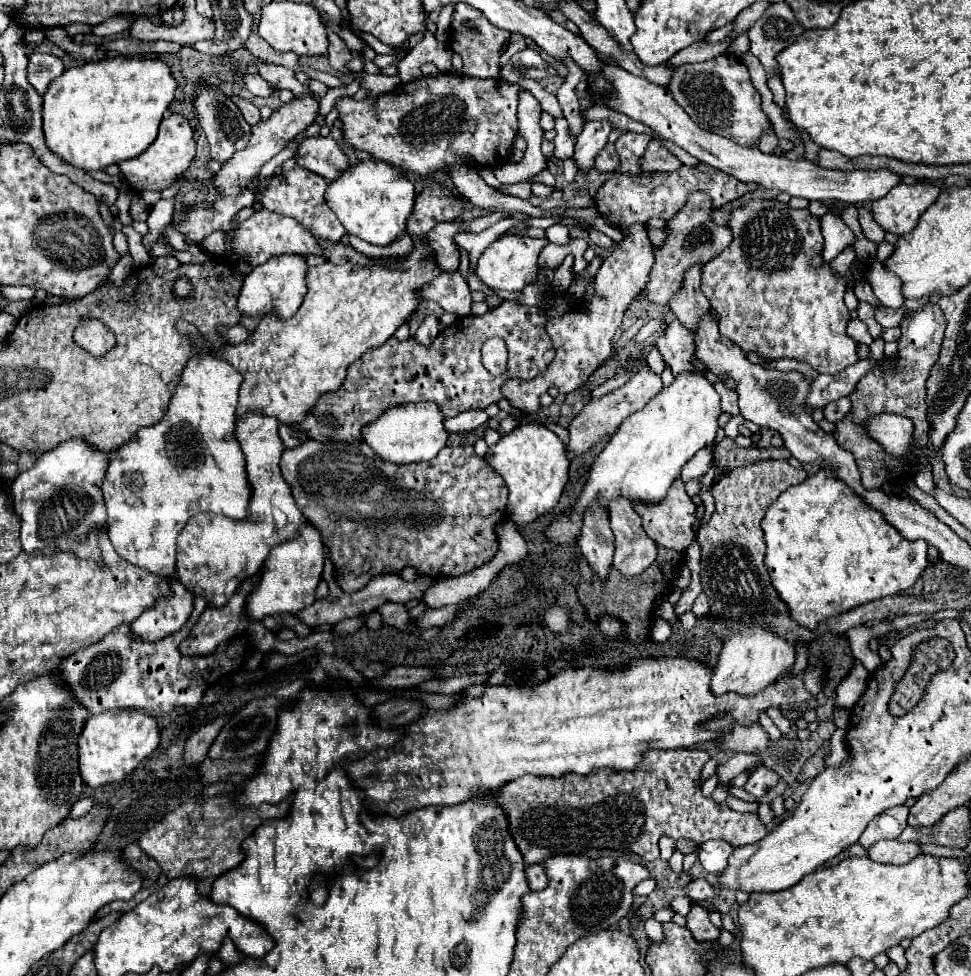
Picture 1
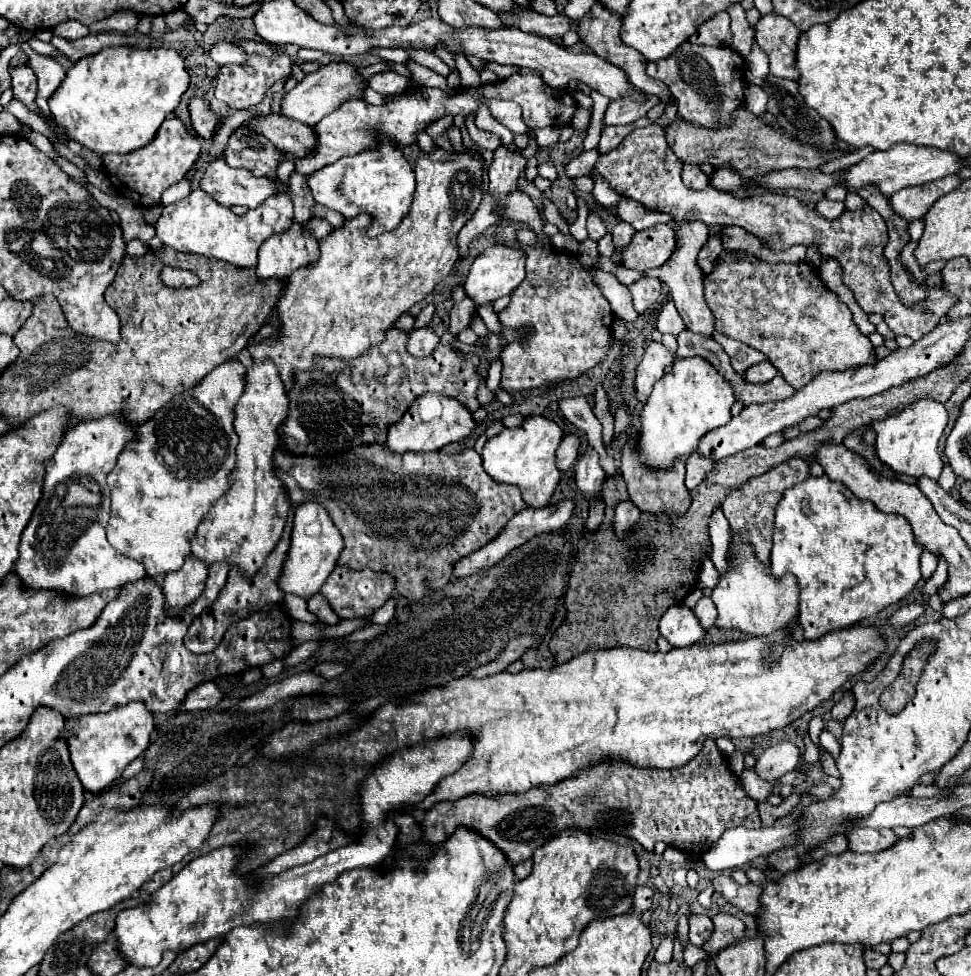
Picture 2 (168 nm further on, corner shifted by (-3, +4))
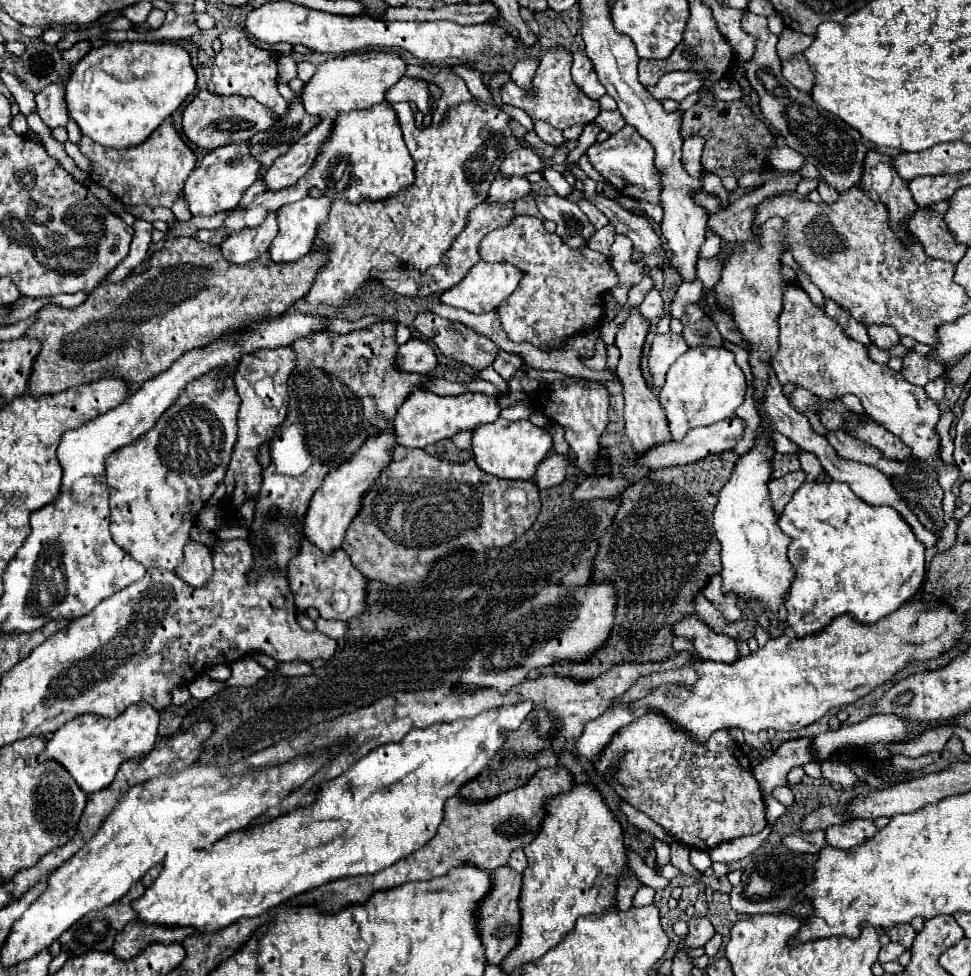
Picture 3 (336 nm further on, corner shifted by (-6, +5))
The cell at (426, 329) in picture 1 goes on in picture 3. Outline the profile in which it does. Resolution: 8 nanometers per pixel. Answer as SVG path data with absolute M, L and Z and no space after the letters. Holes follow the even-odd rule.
M413 337L399 347L397 365L409 373L427 375L437 367L437 357L433 353L433 347L425 339Z

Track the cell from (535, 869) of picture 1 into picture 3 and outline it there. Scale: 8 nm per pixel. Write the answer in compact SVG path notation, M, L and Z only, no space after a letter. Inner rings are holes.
M521 849L513 851L513 853L511 853L511 857L509 857L509 865L511 865L515 871L523 873L523 871L525 871L525 867L527 867L527 857L525 857L525 853L523 853Z

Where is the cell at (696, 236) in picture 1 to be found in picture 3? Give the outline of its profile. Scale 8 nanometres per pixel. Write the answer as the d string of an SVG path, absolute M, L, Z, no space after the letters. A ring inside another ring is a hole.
M689 137L683 141L683 167L691 177L695 177L699 181L703 177L701 151L703 151L703 139L701 137Z

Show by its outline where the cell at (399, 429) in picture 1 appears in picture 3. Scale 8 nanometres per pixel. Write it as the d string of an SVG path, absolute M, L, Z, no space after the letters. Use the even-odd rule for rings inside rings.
M417 389L409 399L399 407L393 427L397 435L397 445L403 447L427 447L441 439L449 439L461 431L473 431L473 427L493 423L499 417L499 407L495 397L483 393L461 393L455 397L441 397L427 389Z

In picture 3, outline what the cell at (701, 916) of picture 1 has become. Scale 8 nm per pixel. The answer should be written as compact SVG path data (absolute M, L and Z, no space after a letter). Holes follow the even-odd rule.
M693 917L693 919L689 919L689 933L687 933L683 945L685 947L703 947L713 935L715 935L715 929L707 917Z

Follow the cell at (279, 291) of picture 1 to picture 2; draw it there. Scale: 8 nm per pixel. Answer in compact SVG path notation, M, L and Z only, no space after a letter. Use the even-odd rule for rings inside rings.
M296 222L282 234L264 240L258 252L258 278L286 280L300 266L318 260L318 240L304 230L304 222Z

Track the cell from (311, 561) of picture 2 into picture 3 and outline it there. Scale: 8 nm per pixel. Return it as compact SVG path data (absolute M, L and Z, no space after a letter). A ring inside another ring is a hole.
M391 427L389 431L383 431L377 439L369 439L369 443L365 443L365 447L361 447L357 457L353 457L349 463L343 463L341 467L333 469L325 477L323 485L311 497L309 509L303 519L303 535L311 545L321 549L325 555L329 555L341 547L345 531L347 531L353 515L361 509L361 495L365 495L365 491L369 489L369 483L373 483L373 479L377 479L377 475L385 469L385 465L389 463L389 457L391 457L389 451L393 447L395 447L395 443L393 443L393 427Z

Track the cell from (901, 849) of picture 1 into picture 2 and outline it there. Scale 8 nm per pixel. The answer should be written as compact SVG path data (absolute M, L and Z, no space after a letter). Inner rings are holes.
M854 826L854 832L846 836L850 840L850 852L880 852L896 844L898 836L890 828L860 828Z

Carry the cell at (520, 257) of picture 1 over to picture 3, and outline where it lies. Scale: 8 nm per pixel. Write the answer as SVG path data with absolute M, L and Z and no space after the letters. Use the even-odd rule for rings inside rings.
M479 261L467 275L465 279L447 289L441 295L441 303L451 305L451 307L459 307L459 309L467 309L471 313L489 313L493 309L497 309L519 285L521 281L521 271L511 265L511 263L487 263L487 261Z

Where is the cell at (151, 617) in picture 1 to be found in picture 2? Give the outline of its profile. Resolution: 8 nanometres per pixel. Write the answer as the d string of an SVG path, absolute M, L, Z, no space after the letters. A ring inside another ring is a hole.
M188 554L180 570L168 572L164 576L162 588L168 610L178 612L180 608L192 604L202 594L206 578L208 578L208 566L202 564L202 560L194 560L194 556Z

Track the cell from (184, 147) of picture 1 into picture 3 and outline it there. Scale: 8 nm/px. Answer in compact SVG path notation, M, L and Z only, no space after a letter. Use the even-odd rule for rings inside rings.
M165 121L141 147L131 147L129 151L117 151L93 143L89 137L81 139L79 149L91 159L93 171L91 179L107 187L123 205L151 205L151 207L171 207L183 189L185 179L195 169L197 157L189 145L181 139L171 121Z

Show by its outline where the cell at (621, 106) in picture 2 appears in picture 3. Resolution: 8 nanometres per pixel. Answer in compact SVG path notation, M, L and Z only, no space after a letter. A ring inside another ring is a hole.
M675 71L675 73L663 75L663 77L659 79L659 83L653 85L653 87L647 87L647 91L649 91L657 101L673 99L673 101L681 103L687 95L695 93L695 91L701 87L703 81L705 81L705 77L693 75L693 71Z

